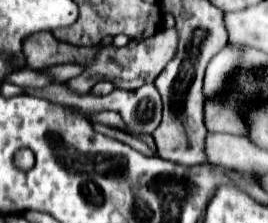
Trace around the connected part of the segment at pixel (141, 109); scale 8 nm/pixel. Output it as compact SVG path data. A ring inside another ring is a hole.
M52 85L48 89L28 89L30 95L36 95L36 97L44 97L48 101L54 101L54 103L60 103L60 105L74 105L86 113L94 113L94 111L116 111L120 113L122 121L126 123L126 127L132 131L134 137L138 135L152 135L152 131L158 127L160 123L160 117L162 117L162 101L160 101L160 93L156 91L154 85L144 85L136 91L120 91L120 89L114 89L112 93L108 95L102 95L102 97L94 97L94 95L76 95L76 93L70 93L66 89L66 85Z

